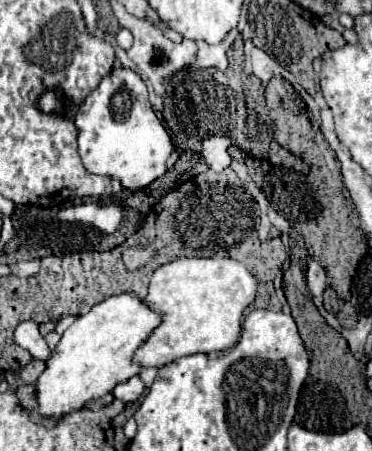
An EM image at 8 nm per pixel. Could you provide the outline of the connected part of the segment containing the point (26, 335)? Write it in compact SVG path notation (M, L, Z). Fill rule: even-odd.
M23 321L15 329L15 341L27 349L35 359L47 359L51 355L51 349L47 347L45 339L39 333L39 327L35 321Z

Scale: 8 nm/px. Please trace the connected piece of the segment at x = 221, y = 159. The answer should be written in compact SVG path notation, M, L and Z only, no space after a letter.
M213 135L213 137L207 137L203 139L203 157L209 165L209 169L213 171L223 171L225 167L231 165L231 155L227 153L229 145L233 143L231 137L219 137L219 135Z

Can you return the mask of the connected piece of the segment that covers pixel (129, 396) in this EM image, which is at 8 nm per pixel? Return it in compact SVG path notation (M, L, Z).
M135 375L135 377L131 377L129 381L117 385L117 387L113 389L113 395L115 395L115 399L121 399L121 401L125 401L125 403L135 403L135 401L143 395L143 391L145 391L145 385L143 385L141 377Z

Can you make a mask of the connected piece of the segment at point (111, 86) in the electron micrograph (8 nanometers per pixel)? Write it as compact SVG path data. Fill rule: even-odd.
M131 69L111 71L97 89L93 89L75 117L77 145L83 167L89 173L121 181L125 189L139 191L165 175L165 161L173 153L173 141L157 119L141 77Z

